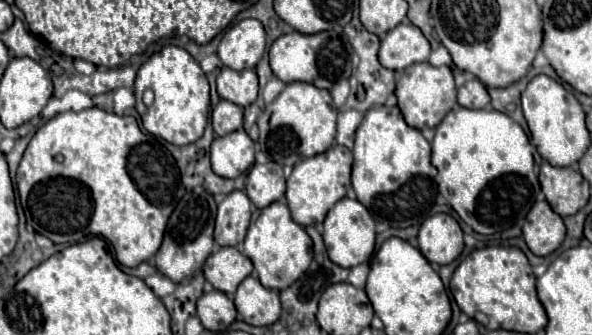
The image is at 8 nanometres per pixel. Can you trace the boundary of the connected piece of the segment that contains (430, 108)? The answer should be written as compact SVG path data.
M414 63L404 69L402 79L396 85L398 107L406 119L406 123L418 131L426 127L436 127L446 113L456 103L456 85L450 67L432 67L430 63Z

